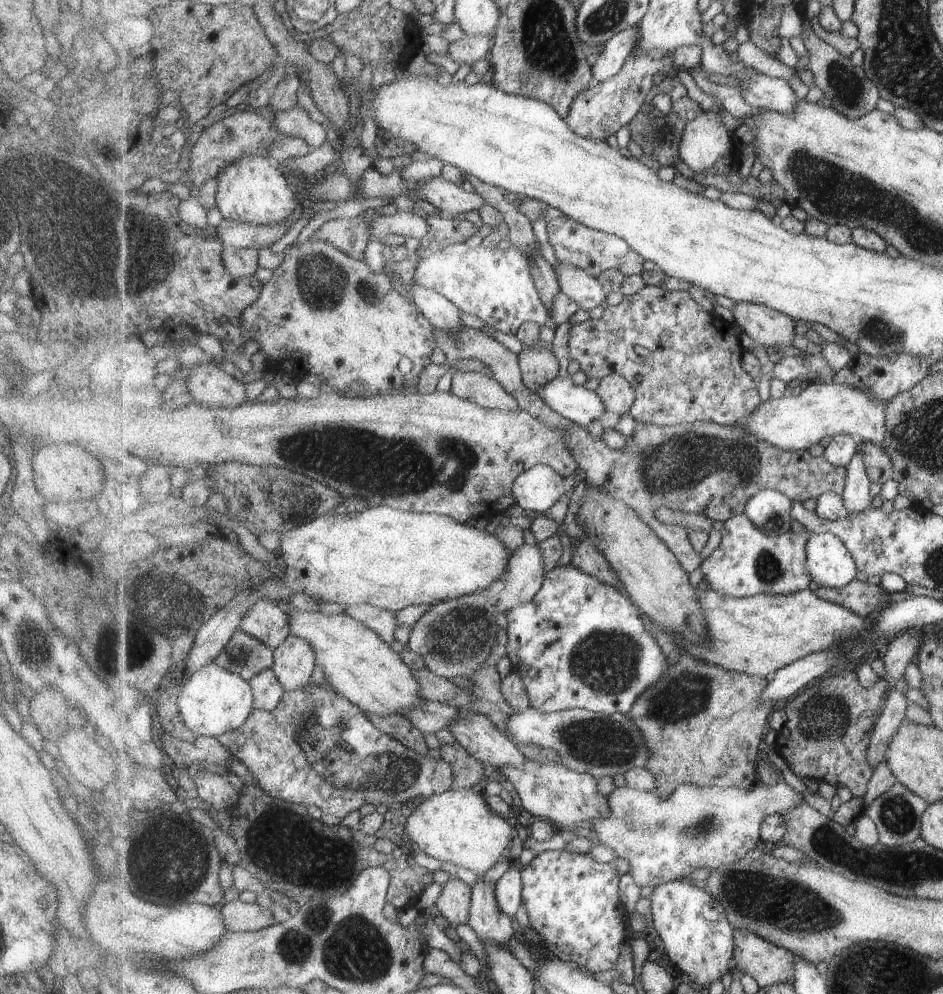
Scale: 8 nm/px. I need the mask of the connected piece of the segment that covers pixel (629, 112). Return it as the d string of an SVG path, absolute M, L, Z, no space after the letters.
M655 50L648 54L633 52L628 61L619 74L605 80L603 83L593 84L574 101L570 116L565 120L575 133L599 141L606 141L611 135L617 136L624 127L628 127L633 118L639 115L649 92L651 92L651 88L655 86L655 74L661 71L665 72L667 77L676 77L680 84L687 88L689 98L701 104L702 111L717 112L721 116L725 128L730 132L734 132L738 126L744 123L741 118L733 118L716 98L698 89L688 71L682 72L681 70L677 72L677 66L673 61L671 64L667 60L667 53L664 51Z

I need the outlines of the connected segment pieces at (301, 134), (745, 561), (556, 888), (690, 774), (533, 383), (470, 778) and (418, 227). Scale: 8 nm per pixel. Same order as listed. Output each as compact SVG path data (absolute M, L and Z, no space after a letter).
M299 105L285 113L269 113L269 117L282 136L303 139L310 149L322 148L327 143L324 124L315 122L311 114L307 114L307 110Z
M744 512L723 523L722 539L717 548L704 559L701 570L708 586L725 596L747 598L758 594L785 596L814 588L806 553L811 531L787 532L771 536L757 528Z
M548 850L535 855L525 868L521 868L523 879L523 906L525 906L525 910L527 911L531 933L534 938L541 940L552 956L560 958L562 961L574 962L579 966L585 966L591 973L608 972L609 970L615 970L617 968L617 963L619 962L619 958L621 958L621 952L623 952L621 946L623 946L632 935L629 933L630 928L627 928L629 915L625 912L625 907L623 906L623 902L621 902L621 896L619 896L619 880L621 880L621 876L619 876L619 872L617 872L615 866L616 864L614 862L597 862L592 856L586 854L577 854L562 850Z
M683 654L679 662L671 662L671 670L663 680L642 694L628 712L646 737L651 755L645 769L656 776L655 792L663 800L682 784L747 790L757 778L751 754L753 748L759 750L777 702L761 700L767 688L765 678L713 665Z
M530 346L519 355L525 386L541 396L541 390L559 377L561 365L552 348Z
M459 742L453 746L441 744L439 752L441 758L451 764L454 768L455 782L450 790L459 790L459 788L481 789L482 785L487 781L485 774L485 765L475 760L471 753Z
M407 208L398 209L391 216L375 217L369 228L369 240L380 241L389 235L403 235L407 238L415 237L420 241L429 232L428 221L419 211Z

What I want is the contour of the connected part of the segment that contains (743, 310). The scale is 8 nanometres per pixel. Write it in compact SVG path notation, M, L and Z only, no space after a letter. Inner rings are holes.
M737 303L732 309L735 322L747 336L764 347L795 347L795 319L767 305Z

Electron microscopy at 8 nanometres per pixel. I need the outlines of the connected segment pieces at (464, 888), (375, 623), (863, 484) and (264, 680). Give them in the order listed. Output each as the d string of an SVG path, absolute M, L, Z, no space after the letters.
M457 877L443 884L442 893L435 904L451 927L468 924L472 892L473 888Z
M345 605L343 607L347 616L363 622L367 628L377 632L389 646L395 640L397 613L371 605Z
M861 445L854 456L854 459L846 466L847 468L847 484L843 493L845 506L849 510L849 514L865 514L867 510L871 510L871 494L869 494L869 486L871 486L871 478L867 474L863 454L861 454Z
M273 669L260 672L250 680L254 688L254 708L266 711L275 710L281 704L286 689Z

